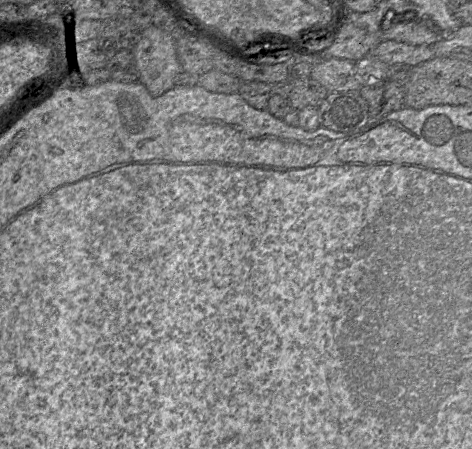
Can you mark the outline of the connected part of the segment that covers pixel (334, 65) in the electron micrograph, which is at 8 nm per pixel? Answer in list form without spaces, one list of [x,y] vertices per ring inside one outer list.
[[[328,58],[312,66],[310,77],[328,92],[355,90],[362,86],[355,73],[355,62],[348,59]]]

